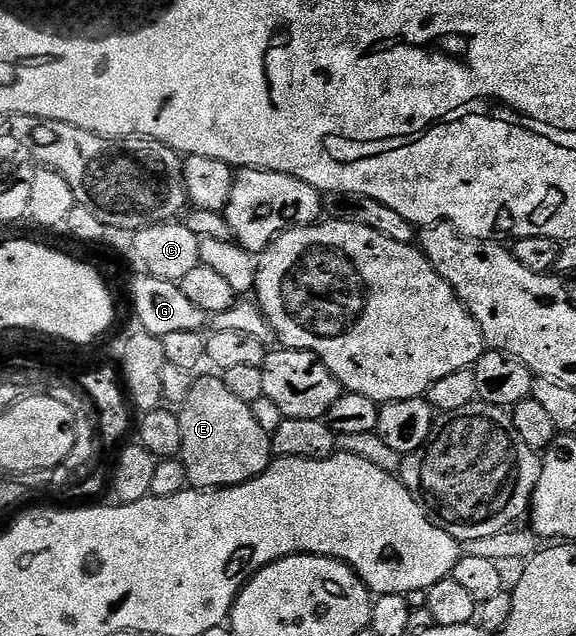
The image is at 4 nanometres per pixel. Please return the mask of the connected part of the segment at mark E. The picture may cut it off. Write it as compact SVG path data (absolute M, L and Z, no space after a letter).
M218 375L199 376L193 382L193 390L189 390L189 398L178 409L181 422L181 459L187 471L187 482L190 487L232 488L234 484L243 484L247 480L257 478L271 465L271 438L269 433L261 430L257 418L253 418L253 410L249 404L241 402L229 391L229 386Z

